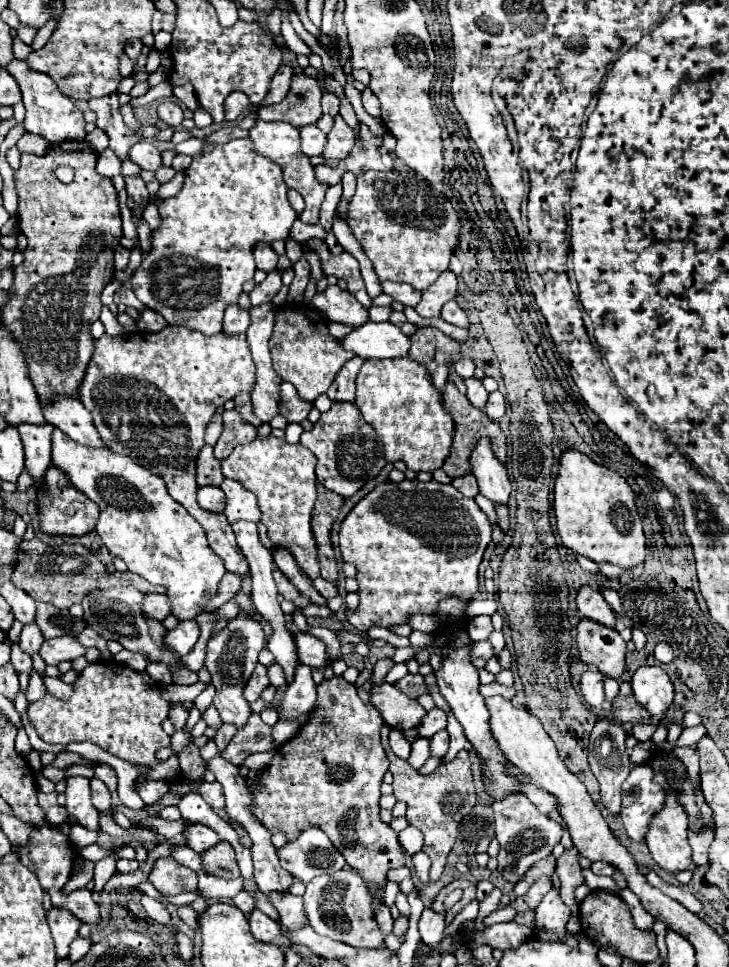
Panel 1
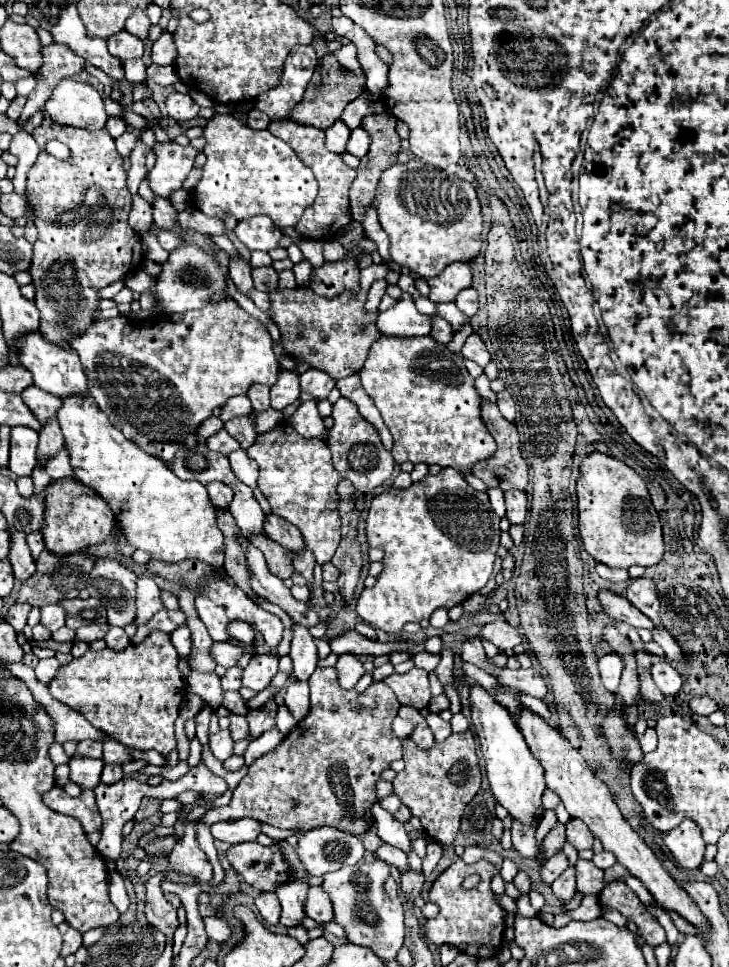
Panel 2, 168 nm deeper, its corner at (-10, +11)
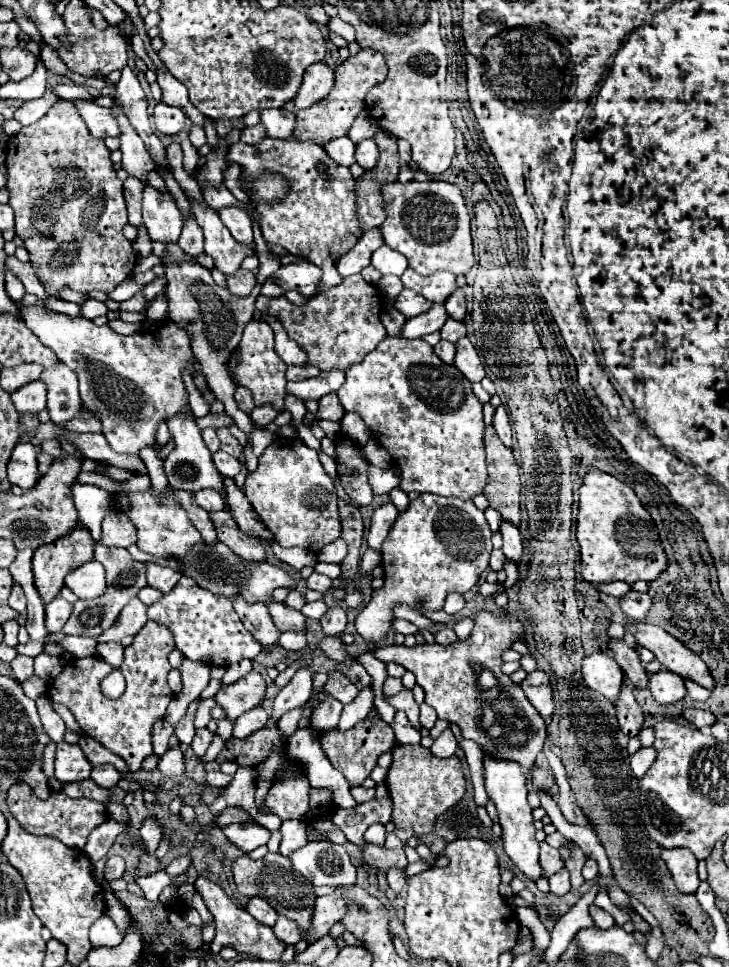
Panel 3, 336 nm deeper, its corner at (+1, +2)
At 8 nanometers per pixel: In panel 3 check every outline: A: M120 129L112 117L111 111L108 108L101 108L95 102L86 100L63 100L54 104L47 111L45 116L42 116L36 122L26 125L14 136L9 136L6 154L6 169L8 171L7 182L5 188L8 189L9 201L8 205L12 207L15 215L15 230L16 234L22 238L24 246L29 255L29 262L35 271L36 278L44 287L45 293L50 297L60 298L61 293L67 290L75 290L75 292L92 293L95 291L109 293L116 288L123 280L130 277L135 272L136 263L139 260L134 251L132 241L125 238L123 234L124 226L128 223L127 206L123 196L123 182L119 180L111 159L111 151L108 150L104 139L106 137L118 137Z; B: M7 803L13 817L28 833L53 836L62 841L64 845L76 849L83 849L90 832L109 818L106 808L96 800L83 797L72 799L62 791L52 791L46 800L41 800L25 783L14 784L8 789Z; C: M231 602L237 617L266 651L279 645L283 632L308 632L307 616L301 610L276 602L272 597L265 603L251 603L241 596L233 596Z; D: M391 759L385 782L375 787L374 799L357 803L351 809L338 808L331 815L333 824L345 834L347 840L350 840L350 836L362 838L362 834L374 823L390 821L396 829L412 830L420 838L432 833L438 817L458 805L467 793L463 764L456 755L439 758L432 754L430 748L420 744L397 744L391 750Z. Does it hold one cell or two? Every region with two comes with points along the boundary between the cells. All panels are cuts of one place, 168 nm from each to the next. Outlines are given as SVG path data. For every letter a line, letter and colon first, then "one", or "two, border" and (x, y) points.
A: two, border (71, 101), (88, 132), (93, 137), (103, 139)
B: one
C: two, border (265, 603), (264, 605), (271, 620), (281, 632)
D: two, border (383, 783), (393, 802), (391, 820)

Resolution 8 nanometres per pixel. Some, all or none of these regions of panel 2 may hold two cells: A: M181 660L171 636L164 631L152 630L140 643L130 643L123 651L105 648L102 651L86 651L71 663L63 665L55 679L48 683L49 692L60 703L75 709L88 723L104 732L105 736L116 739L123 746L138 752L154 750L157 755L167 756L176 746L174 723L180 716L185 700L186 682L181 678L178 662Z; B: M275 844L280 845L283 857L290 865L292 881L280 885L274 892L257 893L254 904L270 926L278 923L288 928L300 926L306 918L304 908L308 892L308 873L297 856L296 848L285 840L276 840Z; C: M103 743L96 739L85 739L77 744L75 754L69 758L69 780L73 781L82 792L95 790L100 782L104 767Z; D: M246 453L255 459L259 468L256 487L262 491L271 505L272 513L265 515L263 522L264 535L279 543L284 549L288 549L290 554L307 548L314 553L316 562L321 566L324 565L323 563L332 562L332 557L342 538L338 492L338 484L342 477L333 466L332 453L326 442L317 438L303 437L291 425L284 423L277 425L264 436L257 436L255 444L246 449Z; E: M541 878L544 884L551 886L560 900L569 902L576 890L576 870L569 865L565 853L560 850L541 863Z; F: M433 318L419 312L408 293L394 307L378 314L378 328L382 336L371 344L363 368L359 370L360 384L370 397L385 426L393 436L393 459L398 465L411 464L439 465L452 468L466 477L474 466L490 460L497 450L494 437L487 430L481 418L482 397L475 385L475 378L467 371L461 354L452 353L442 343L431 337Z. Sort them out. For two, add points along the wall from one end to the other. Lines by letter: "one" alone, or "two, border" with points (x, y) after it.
A: one
B: two, border (274, 891), (281, 908), (278, 918), (279, 922)
C: two, border (75, 754), (91, 756), (101, 760)
D: two, border (272, 514), (288, 520), (299, 531), (306, 547)
E: two, border (569, 866), (552, 881), (551, 885)
F: two, border (429, 335), (405, 336), (382, 336)

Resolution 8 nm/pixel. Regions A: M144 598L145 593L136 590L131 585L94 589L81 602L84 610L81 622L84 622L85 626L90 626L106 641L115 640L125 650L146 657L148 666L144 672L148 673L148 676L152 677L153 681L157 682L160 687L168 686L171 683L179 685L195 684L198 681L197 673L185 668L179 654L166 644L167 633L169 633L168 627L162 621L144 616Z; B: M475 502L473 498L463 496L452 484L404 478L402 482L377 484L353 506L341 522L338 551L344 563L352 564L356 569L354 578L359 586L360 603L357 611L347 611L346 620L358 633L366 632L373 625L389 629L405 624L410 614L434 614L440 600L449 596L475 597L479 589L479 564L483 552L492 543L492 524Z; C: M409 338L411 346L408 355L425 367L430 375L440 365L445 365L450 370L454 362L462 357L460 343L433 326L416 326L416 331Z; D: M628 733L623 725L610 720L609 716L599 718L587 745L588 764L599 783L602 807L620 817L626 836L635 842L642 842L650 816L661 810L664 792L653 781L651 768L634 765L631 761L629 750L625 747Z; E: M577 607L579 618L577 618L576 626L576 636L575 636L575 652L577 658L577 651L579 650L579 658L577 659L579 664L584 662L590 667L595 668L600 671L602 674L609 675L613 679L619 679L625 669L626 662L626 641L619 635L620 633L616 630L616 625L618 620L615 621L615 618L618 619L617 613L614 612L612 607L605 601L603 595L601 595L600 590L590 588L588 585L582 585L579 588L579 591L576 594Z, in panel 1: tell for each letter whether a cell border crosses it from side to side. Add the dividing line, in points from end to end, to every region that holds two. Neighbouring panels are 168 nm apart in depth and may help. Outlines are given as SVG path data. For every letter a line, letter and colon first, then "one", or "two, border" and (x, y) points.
A: two, border (148, 663), (163, 663), (169, 670), (172, 682)
B: one
C: one
D: two, border (634, 765), (621, 785), (620, 809), (617, 815)
E: two, border (579, 617), (584, 616), (595, 619), (599, 623), (615, 628)

